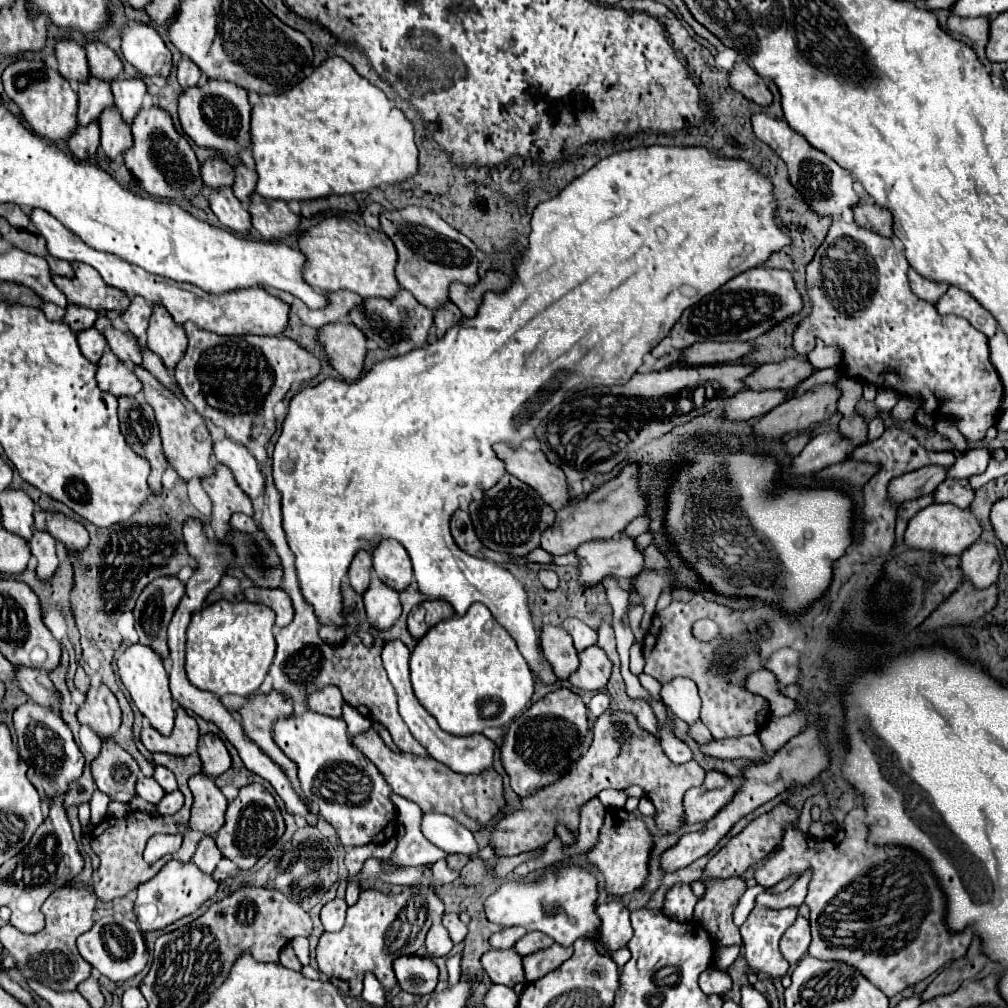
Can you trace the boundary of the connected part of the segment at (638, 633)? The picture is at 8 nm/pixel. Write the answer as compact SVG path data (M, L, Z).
M634 604L634 606L630 606L630 610L628 610L628 620L630 620L632 632L634 632L634 636L636 636L636 640L638 640L640 644L642 644L642 638L644 638L642 630L640 630L642 614L644 614L644 606L642 606L642 604Z

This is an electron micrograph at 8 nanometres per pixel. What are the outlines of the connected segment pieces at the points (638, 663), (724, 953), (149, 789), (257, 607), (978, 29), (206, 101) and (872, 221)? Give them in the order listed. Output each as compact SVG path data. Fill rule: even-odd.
M638 642L632 644L632 650L630 650L630 672L632 674L640 674L642 672L642 666L644 666L644 658L642 658L642 646Z
M729 946L721 947L719 954L717 954L716 964L720 970L727 970L731 965L735 963L739 954L741 946Z
M140 776L138 782L136 782L136 794L138 794L140 798L144 798L146 802L158 804L158 802L164 798L166 792L156 784L156 780L146 778L146 776Z
M218 600L198 610L186 632L186 674L188 680L216 696L250 696L264 682L274 658L274 612L264 604Z
M950 16L946 22L946 28L954 36L964 36L972 42L986 42L988 40L988 22L990 22L990 18Z
M208 80L196 88L184 90L178 98L178 116L182 130L198 144L214 148L220 156L240 160L238 150L250 148L250 112L248 92L226 80Z
M858 204L854 208L854 222L860 228L868 228L884 238L892 238L892 216L888 210L872 206L872 204Z

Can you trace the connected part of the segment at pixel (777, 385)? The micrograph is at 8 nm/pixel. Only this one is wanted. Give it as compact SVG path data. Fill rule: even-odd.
M788 358L780 364L764 364L756 366L754 372L750 372L742 382L748 390L780 390L780 388L794 388L804 378L808 378L814 372L814 366L806 360Z

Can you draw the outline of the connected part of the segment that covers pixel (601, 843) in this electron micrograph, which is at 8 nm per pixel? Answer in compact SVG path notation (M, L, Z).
M608 808L604 824L600 828L598 842L584 854L590 864L594 864L606 880L606 892L612 896L624 896L636 888L640 888L646 880L646 862L648 852L652 848L652 836L648 834L642 820L624 810Z

